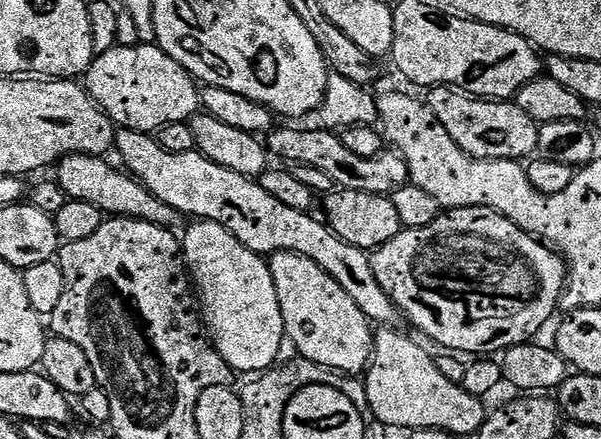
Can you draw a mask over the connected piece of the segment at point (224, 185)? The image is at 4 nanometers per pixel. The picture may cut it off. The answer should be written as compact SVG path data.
M118 128L114 150L119 151L123 158L122 166L158 199L165 201L165 205L177 209L180 216L192 215L192 220L221 225L229 229L241 245L264 257L277 251L292 251L301 257L309 257L309 261L321 265L321 269L325 269L325 273L329 273L329 277L333 277L333 281L337 281L337 285L357 301L361 313L365 313L372 324L398 324L395 322L401 319L401 312L387 296L387 291L377 285L370 254L337 237L322 218L314 219L314 214L281 205L281 201L277 201L277 197L269 197L254 178L233 173L233 169L225 169L209 161L196 150L169 153L169 149L161 149L158 138L145 131Z

